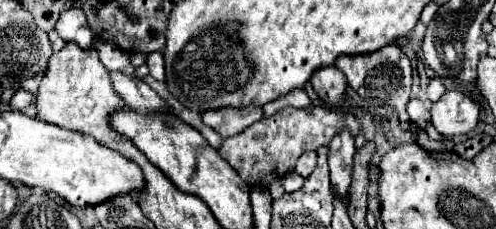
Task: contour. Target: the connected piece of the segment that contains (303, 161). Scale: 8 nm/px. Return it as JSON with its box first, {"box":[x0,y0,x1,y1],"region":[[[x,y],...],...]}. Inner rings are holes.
{"box":[295,151,317,177],"region":[[[309,151],[309,153],[303,153],[299,159],[297,159],[297,167],[295,171],[301,175],[301,177],[309,177],[313,173],[317,165],[317,153],[315,151]]]}

